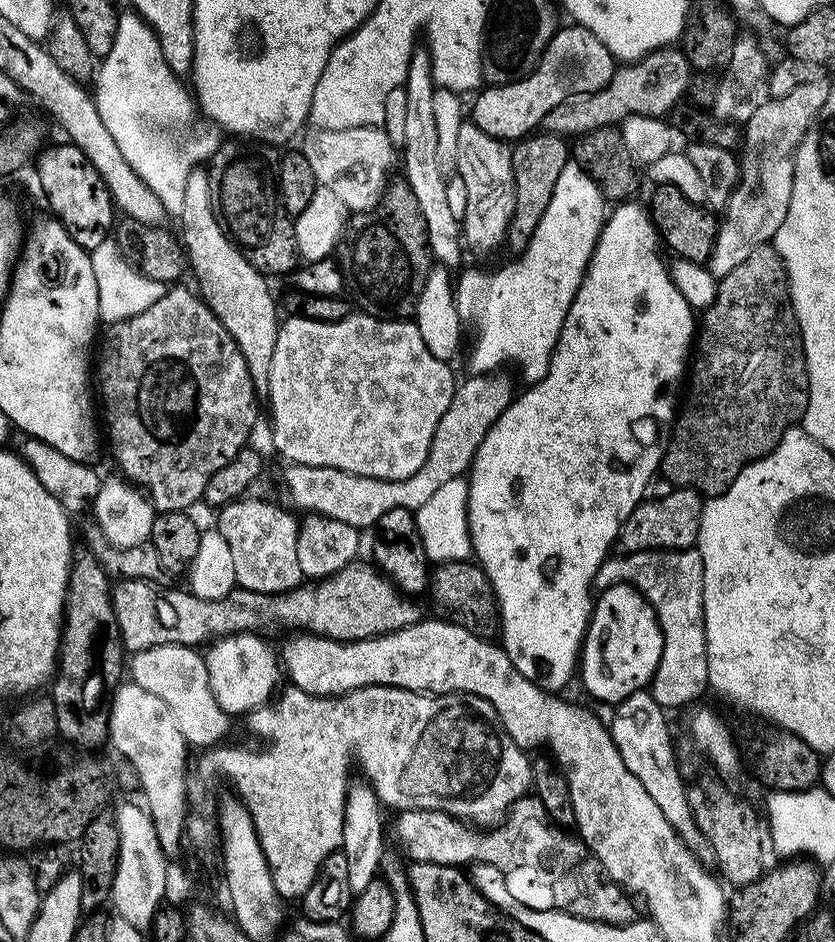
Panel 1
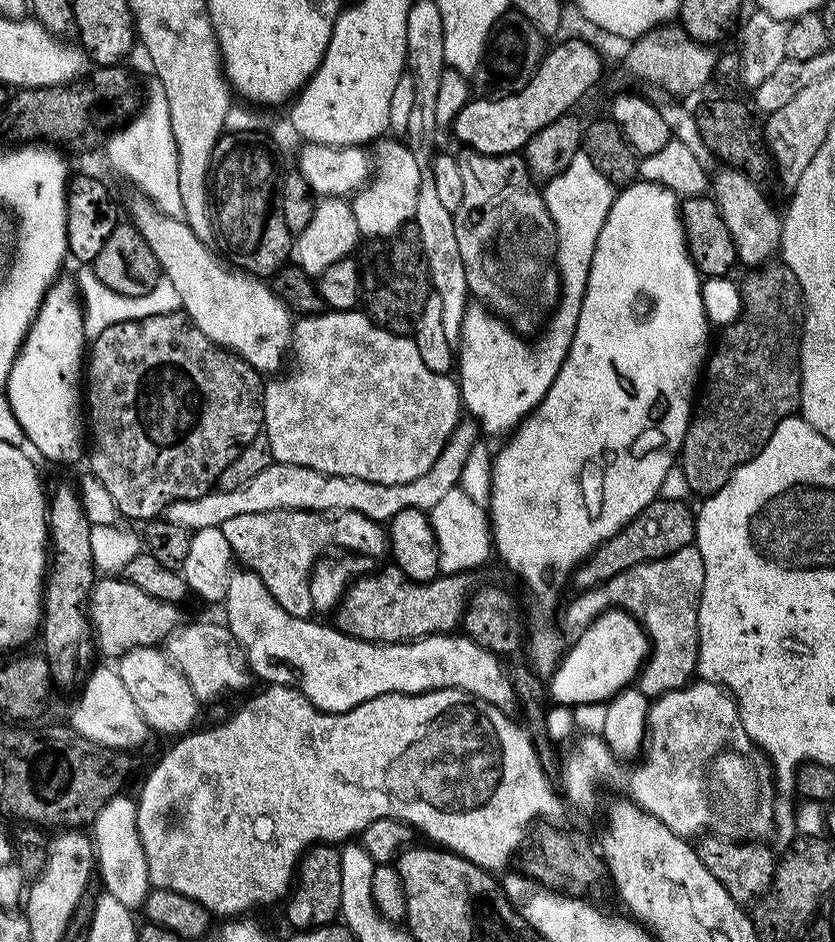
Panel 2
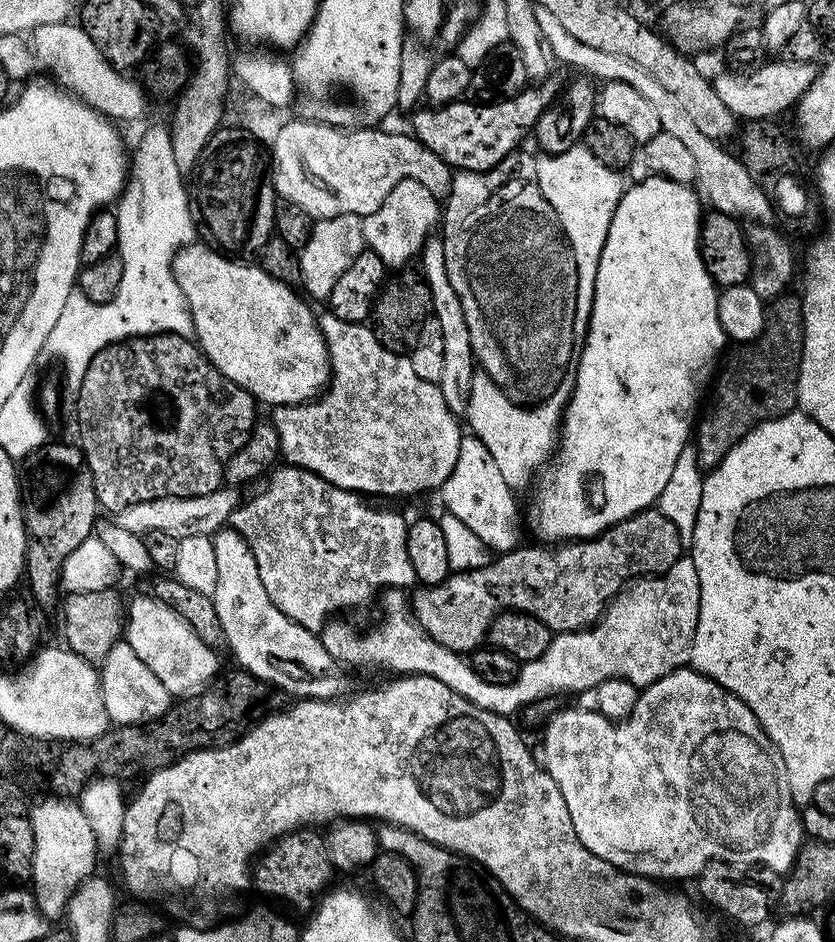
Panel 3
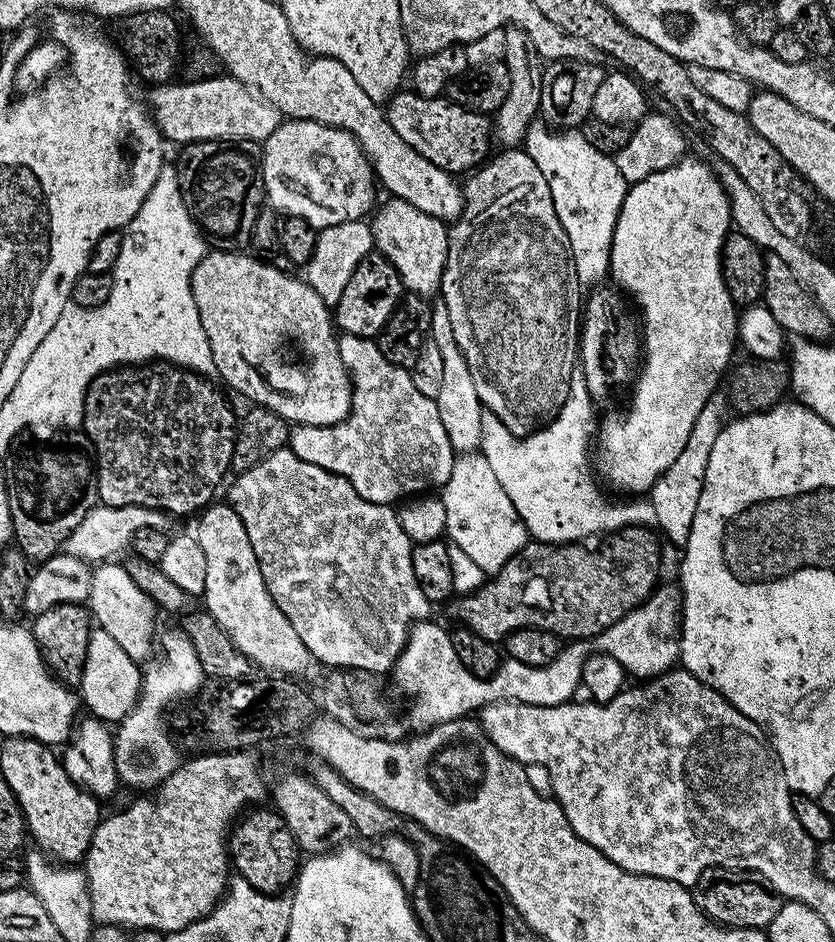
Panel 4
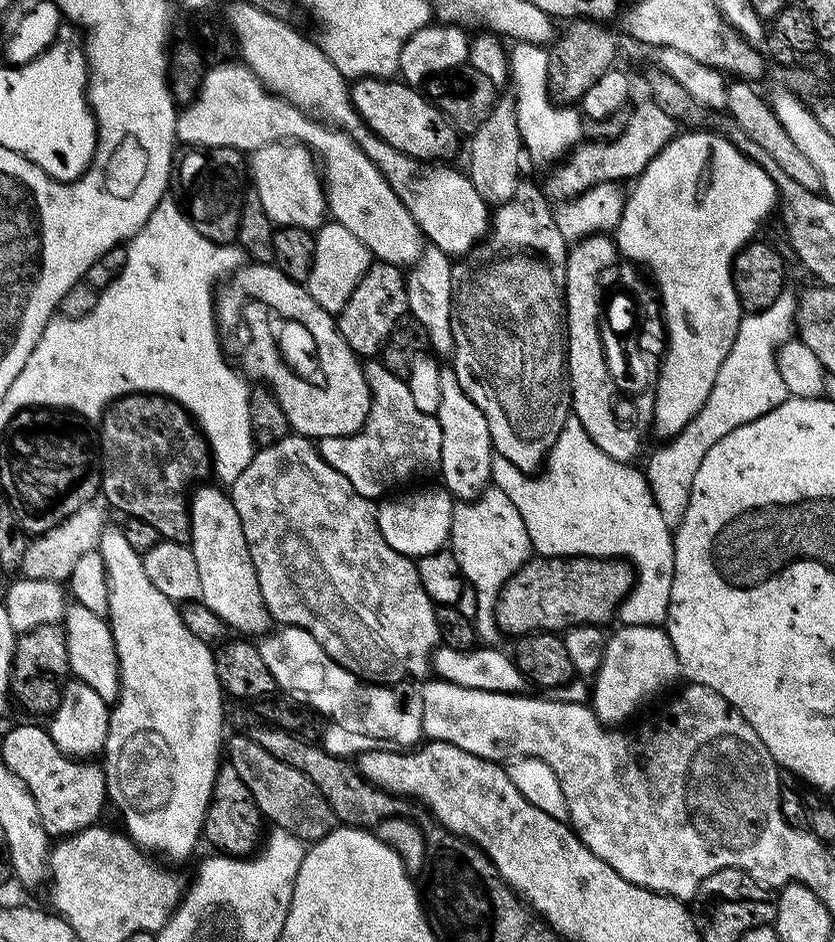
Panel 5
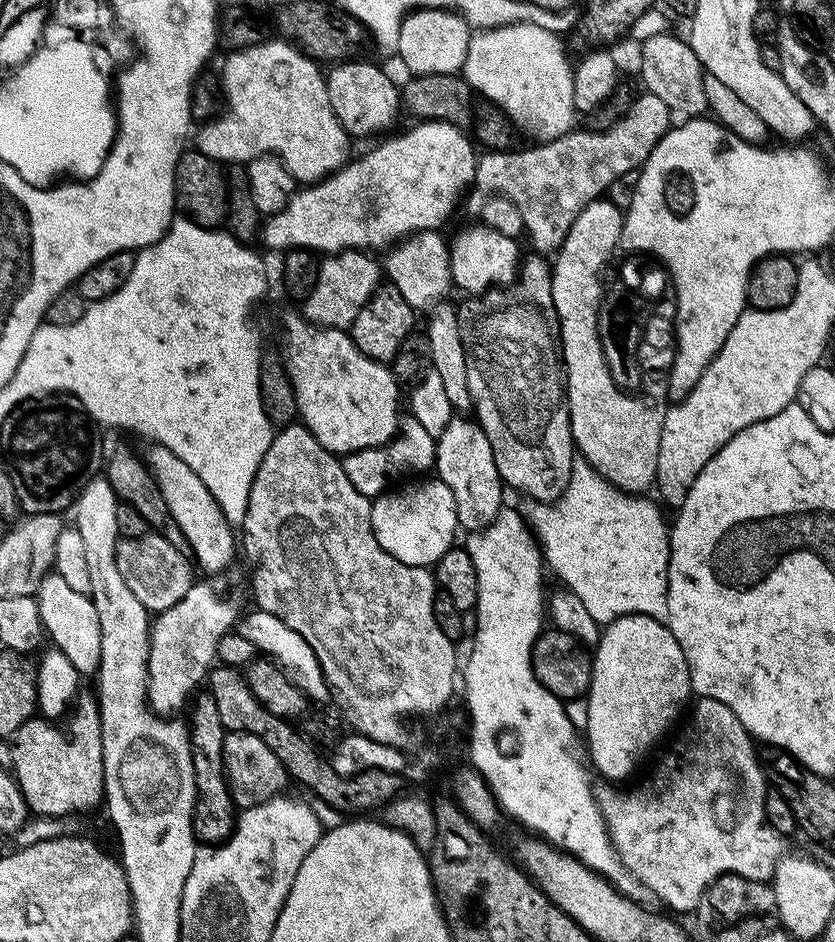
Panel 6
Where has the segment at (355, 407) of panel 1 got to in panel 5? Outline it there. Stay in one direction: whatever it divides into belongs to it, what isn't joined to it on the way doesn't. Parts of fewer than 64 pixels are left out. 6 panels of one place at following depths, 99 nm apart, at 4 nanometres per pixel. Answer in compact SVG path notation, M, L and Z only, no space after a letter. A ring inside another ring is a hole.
M380 362L365 363L363 370L364 376L368 379L368 385L372 391L372 405L370 406L370 414L366 418L366 422L360 427L360 431L354 433L352 436L327 436L326 438L322 438L318 441L318 447L320 449L320 457L330 466L334 466L334 470L338 470L338 474L350 478L354 490L358 490L358 494L369 498L384 498L393 490L396 490L399 484L408 484L411 480L420 480L423 476L437 475L437 473L440 472L440 463L442 462L442 426L437 422L435 415L424 412L418 406L418 402L414 402L414 394L410 392L408 381L403 375L391 373L390 370L384 368Z

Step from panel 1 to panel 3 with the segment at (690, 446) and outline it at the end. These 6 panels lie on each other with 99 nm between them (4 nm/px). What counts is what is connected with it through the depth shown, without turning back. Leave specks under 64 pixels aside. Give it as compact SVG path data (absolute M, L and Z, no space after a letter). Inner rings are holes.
M784 294L771 301L764 331L757 340L741 343L733 347L736 349L732 353L727 353L714 380L716 393L712 396L712 405L704 421L702 416L694 428L696 462L701 469L711 470L719 466L724 455L751 428L784 416L797 407L796 387L800 377L800 359L804 353L804 314L801 301L790 295Z

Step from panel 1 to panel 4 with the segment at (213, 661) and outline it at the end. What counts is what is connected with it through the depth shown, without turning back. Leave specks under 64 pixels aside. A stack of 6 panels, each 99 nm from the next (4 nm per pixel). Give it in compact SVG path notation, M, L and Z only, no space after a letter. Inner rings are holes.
M101 563L92 573L90 612L98 627L106 630L132 660L144 662L153 655L152 639L156 636L158 608L146 593L134 586L134 578L130 578L127 567L123 563L114 563Z

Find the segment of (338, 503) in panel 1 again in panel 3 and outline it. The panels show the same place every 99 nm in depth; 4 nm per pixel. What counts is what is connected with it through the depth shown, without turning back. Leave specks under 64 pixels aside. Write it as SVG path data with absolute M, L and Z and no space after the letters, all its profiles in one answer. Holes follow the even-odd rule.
M221 486L210 494L194 498L156 498L148 502L134 503L117 513L116 522L124 530L136 535L144 535L152 530L161 531L175 540L181 541L194 536L215 536L232 519L232 511L241 504L242 496L232 486Z

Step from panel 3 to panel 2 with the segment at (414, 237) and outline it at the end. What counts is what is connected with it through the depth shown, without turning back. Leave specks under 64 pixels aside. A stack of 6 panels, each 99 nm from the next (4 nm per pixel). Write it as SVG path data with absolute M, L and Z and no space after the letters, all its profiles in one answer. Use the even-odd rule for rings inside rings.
M381 138L375 141L374 171L367 184L351 197L354 222L358 222L361 237L384 236L392 238L404 223L411 221L418 206L418 190L422 173L421 157L408 147L407 143Z

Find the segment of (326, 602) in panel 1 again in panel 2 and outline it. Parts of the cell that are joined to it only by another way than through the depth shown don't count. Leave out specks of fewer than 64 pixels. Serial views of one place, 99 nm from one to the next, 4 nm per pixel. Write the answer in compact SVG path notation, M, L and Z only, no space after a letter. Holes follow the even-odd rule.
M387 567L375 574L361 575L344 589L334 612L340 631L358 640L402 644L423 636L452 634L461 627L464 609L474 591L469 573L441 574L430 582L414 582L400 568ZM112 574L97 579L92 586L92 593L88 595L88 621L92 624L92 634L101 657L119 658L135 648L151 648L163 645L165 640L177 628L181 627L180 611L181 609L177 605L162 602L158 598L150 598L150 594L146 594L146 590L138 590L138 586Z

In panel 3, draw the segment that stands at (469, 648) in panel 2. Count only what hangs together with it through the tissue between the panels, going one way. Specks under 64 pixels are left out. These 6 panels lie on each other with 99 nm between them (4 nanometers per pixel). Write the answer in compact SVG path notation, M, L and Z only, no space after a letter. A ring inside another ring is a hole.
M225 526L212 537L214 559L218 565L218 586L212 591L212 601L218 610L218 622L222 622L222 630L226 641L226 648L232 651L239 667L259 680L265 680L273 689L293 697L306 700L331 700L339 697L344 688L344 680L336 673L334 663L326 647L322 646L319 635L286 618L274 602L266 594L266 586L262 586L262 578L258 578L258 562L254 562L254 554L250 554L250 546L230 526Z

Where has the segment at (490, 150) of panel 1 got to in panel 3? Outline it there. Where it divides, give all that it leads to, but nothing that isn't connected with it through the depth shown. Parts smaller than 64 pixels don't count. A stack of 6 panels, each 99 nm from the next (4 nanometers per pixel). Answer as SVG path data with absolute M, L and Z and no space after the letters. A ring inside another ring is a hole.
M517 150L511 152L498 166L485 172L457 171L452 178L452 189L447 200L442 204L442 233L444 241L444 257L446 258L446 274L450 278L450 286L454 286L454 294L458 294L458 302L462 302L462 315L466 318L466 330L470 330L470 346L476 363L499 388L503 388L509 396L524 402L540 402L560 384L564 371L569 371L574 360L574 329L576 326L576 295L578 294L578 270L572 257L572 247L564 239L564 231L560 225L558 214L554 214L554 206L546 202L542 194L542 186L538 186L538 170L536 156L533 153Z

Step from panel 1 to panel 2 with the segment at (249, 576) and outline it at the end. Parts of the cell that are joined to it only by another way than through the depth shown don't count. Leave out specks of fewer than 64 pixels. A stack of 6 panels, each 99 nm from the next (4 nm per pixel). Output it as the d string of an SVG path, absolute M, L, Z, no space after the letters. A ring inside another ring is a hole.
M283 508L262 514L238 514L238 518L230 518L230 522L220 529L222 534L226 534L226 542L230 542L233 557L239 563L241 560L247 571L262 578L274 602L278 602L286 614L308 618L314 612L310 598L312 568L331 544L349 544L353 553L373 558L380 558L388 552L388 534L381 521L371 520L357 512L351 513L352 524L344 520L347 519Z

